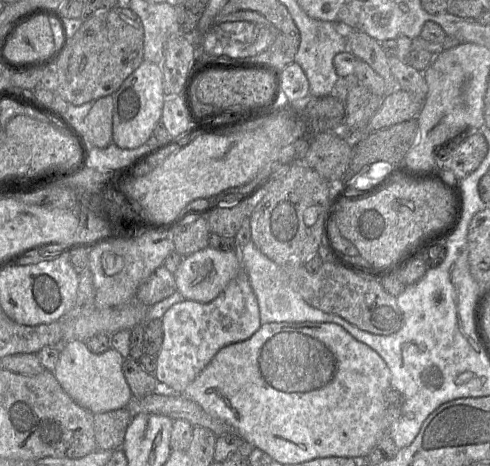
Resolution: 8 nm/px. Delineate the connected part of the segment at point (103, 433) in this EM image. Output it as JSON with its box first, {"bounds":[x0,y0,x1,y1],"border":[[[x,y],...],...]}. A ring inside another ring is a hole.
{"bounds":[94,408,132,450],"border":[[[126,408],[94,415],[97,450],[121,449],[132,415]]]}

